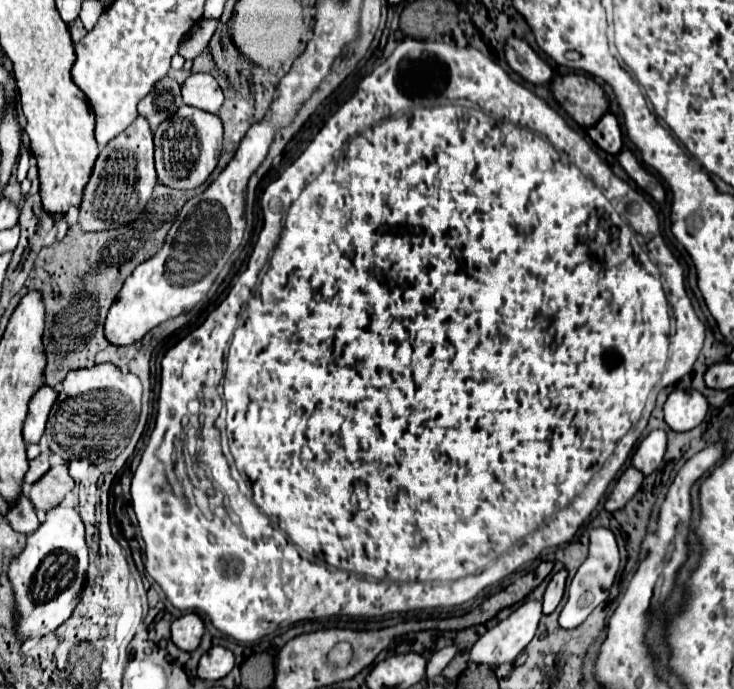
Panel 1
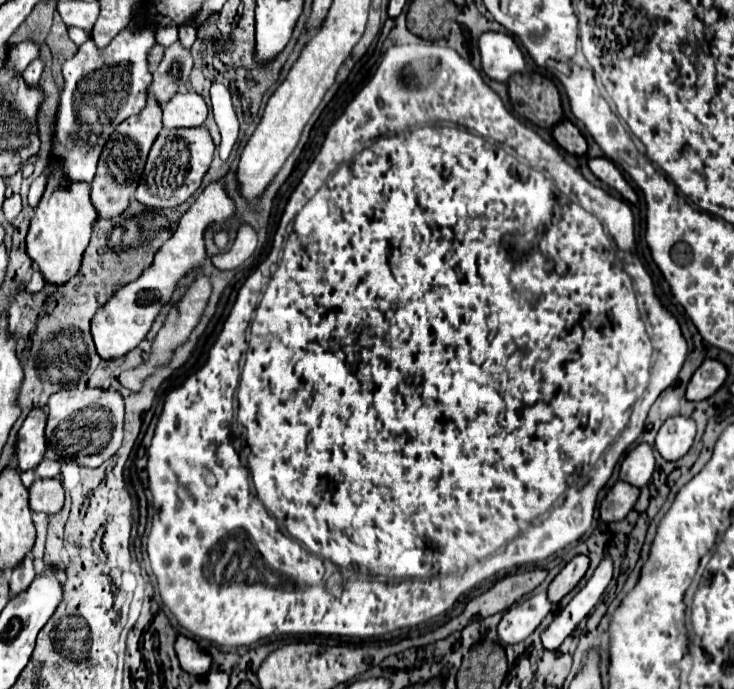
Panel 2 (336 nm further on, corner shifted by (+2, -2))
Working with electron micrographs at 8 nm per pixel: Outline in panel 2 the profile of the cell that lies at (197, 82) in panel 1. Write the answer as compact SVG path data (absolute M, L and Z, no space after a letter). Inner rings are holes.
M194 90L176 94L164 106L164 128L194 128L202 126L208 118L208 106Z

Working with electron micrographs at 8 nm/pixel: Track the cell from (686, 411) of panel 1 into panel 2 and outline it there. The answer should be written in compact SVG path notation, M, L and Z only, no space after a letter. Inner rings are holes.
M674 416L668 418L656 436L656 448L666 460L678 460L682 458L696 436L696 422L686 416Z

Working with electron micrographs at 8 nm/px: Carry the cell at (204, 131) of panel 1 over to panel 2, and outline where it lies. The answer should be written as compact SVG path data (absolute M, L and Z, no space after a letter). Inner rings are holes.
M164 128L152 150L148 154L148 162L144 168L144 176L140 178L136 200L150 208L176 208L186 202L202 184L202 178L214 158L216 146L210 132L200 128Z

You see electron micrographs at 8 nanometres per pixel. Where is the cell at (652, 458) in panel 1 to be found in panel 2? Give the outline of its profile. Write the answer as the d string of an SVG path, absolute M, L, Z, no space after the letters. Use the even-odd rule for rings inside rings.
M638 444L632 448L620 464L620 480L632 486L646 486L654 472L654 450L650 444Z

